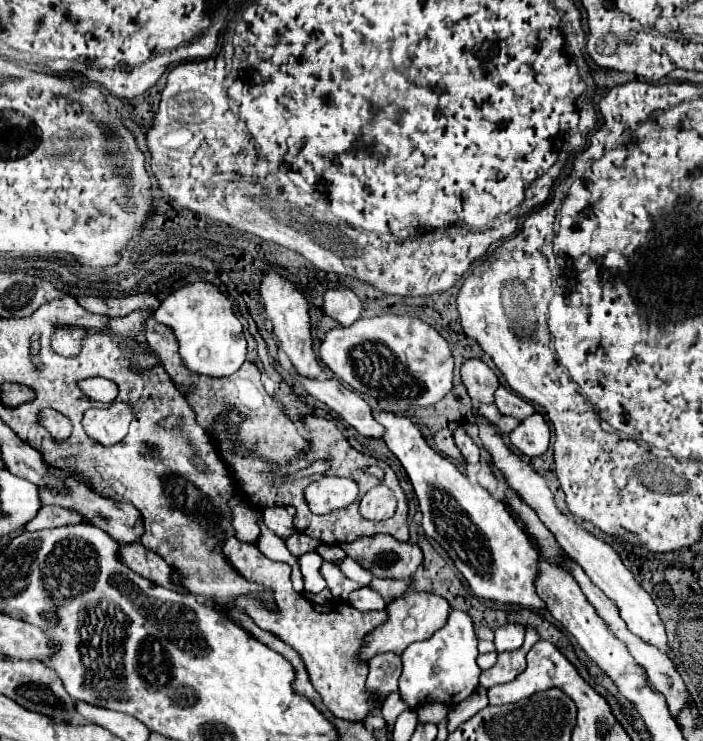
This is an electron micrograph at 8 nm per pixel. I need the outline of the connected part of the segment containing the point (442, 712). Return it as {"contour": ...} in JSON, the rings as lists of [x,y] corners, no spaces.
{"contour":[[[426,704],[418,708],[418,720],[420,722],[434,722],[438,724],[442,718],[446,718],[448,708],[444,704]]]}

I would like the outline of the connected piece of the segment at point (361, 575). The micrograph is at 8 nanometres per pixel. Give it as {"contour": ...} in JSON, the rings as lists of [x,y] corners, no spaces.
{"contour":[[[344,558],[342,562],[338,562],[338,566],[340,566],[340,570],[350,578],[350,580],[354,580],[354,582],[358,582],[358,584],[362,584],[362,586],[368,586],[370,582],[372,582],[372,578],[374,578],[374,574],[370,572],[370,570],[366,570],[366,568],[362,568],[358,562],[354,562],[352,558]]]}

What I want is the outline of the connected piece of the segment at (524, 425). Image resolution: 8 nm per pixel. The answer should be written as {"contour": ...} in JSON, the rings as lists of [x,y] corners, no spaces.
{"contour":[[[536,412],[526,422],[520,422],[520,426],[510,434],[510,442],[522,452],[524,456],[542,456],[548,450],[550,444],[550,428],[546,420]]]}

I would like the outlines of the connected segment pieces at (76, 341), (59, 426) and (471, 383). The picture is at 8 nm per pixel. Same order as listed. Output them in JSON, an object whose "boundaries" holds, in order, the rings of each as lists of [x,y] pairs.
{"boundaries":[[[[56,328],[52,334],[52,350],[60,356],[78,356],[82,350],[82,340],[86,336],[86,328]]],[[[52,408],[40,410],[38,420],[42,426],[46,426],[48,434],[52,434],[54,440],[66,440],[68,434],[72,434],[72,422],[64,414],[60,414]]],[[[480,358],[466,360],[462,366],[462,380],[474,404],[492,404],[494,392],[500,386],[494,370]]]]}

